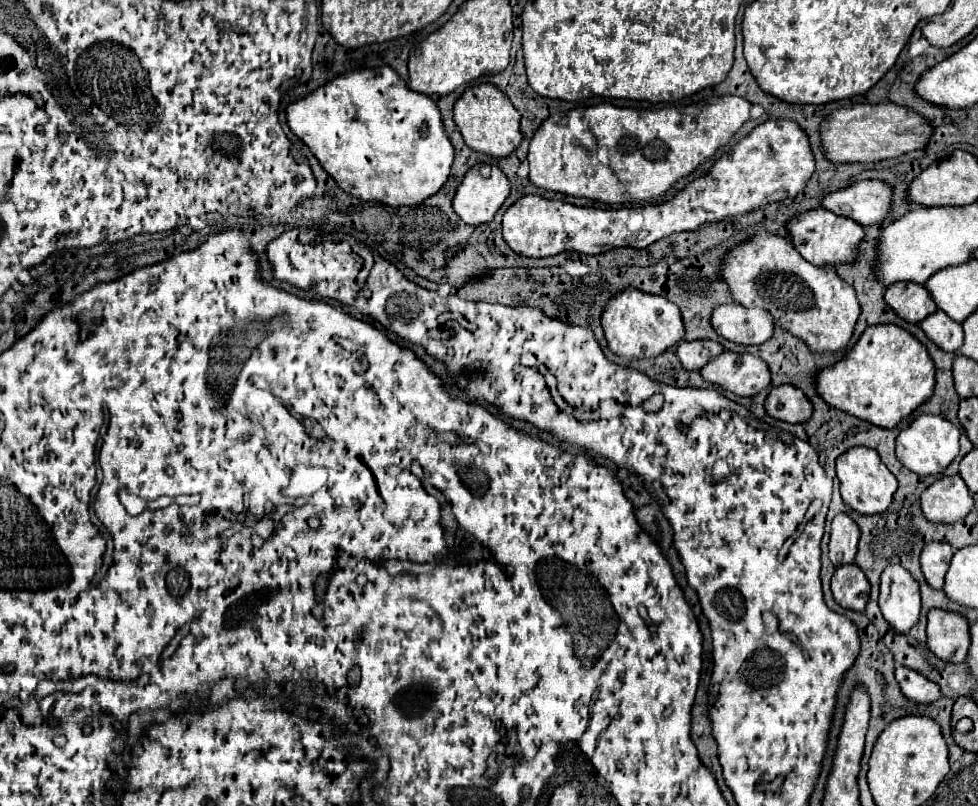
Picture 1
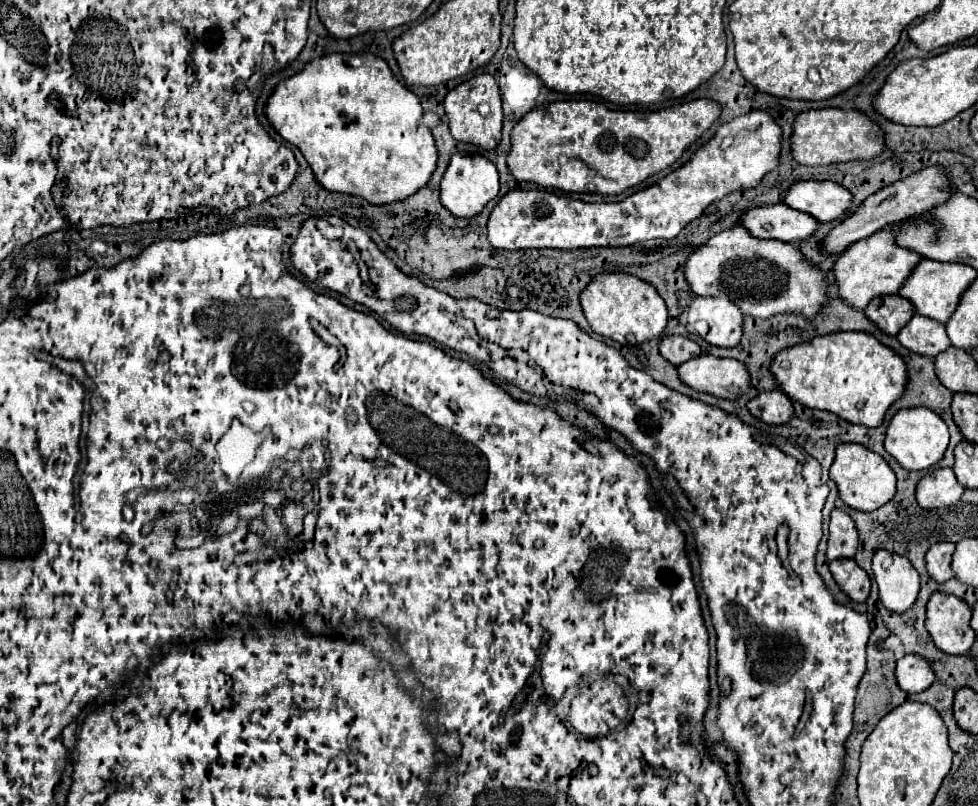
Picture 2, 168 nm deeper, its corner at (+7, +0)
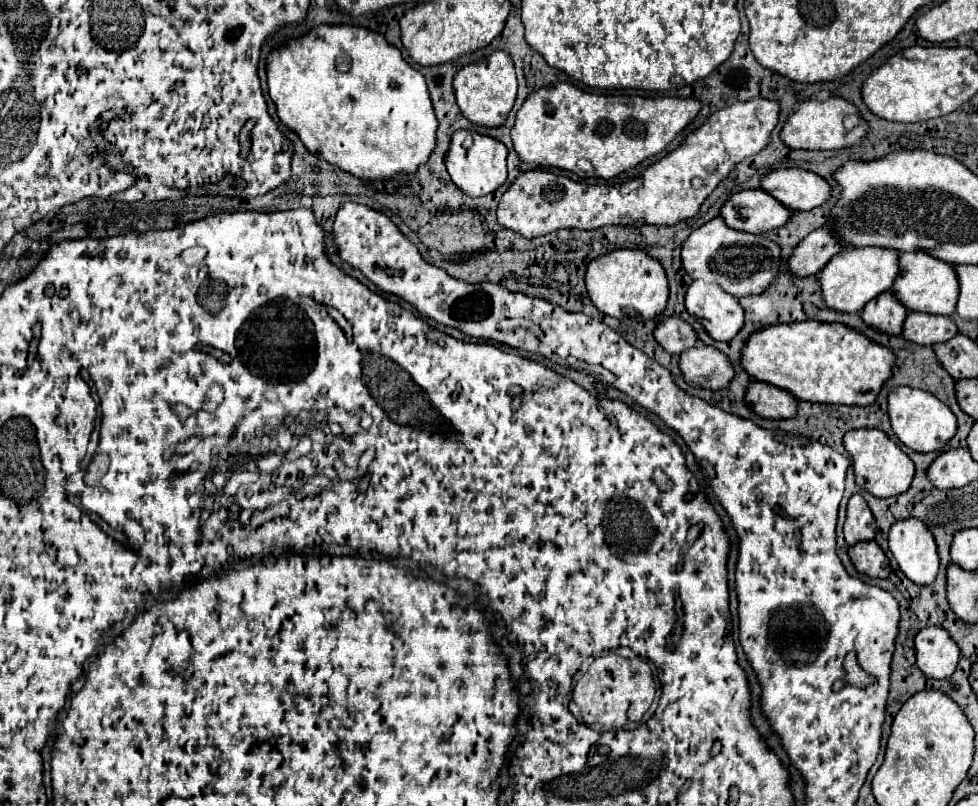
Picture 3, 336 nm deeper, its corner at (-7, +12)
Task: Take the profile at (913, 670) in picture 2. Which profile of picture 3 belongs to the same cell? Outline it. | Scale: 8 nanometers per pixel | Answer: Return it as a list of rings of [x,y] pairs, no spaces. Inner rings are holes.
[[[938,626],[922,628],[914,638],[914,650],[918,668],[924,672],[924,676],[934,680],[950,678],[960,658],[956,642]]]

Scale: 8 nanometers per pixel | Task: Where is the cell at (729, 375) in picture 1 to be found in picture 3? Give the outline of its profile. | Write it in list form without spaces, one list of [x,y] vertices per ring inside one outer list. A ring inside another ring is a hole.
[[[698,344],[680,356],[680,370],[690,386],[720,390],[730,384],[734,378],[734,368],[730,358],[706,344]]]

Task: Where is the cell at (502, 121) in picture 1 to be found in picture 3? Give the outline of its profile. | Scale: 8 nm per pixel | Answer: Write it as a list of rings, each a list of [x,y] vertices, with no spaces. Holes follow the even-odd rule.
[[[494,52],[492,56],[464,66],[454,76],[454,92],[460,104],[460,112],[474,124],[496,128],[502,126],[516,100],[516,72],[506,52]]]

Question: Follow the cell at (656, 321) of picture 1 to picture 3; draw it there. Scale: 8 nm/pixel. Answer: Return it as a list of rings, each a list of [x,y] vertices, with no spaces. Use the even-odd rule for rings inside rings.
[[[616,250],[596,258],[586,272],[586,290],[598,310],[618,320],[632,314],[644,320],[656,320],[664,312],[670,294],[666,272],[660,262],[640,250]]]

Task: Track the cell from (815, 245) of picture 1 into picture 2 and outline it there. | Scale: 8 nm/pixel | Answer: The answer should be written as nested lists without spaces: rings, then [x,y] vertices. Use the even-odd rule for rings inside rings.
[[[768,204],[746,210],[746,214],[740,216],[740,226],[744,226],[754,238],[800,242],[814,234],[820,222],[786,204]]]

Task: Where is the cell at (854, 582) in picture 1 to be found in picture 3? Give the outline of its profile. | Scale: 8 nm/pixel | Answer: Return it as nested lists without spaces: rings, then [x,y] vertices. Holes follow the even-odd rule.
[[[862,542],[848,548],[848,556],[860,574],[870,578],[888,578],[890,564],[882,548],[874,542]]]

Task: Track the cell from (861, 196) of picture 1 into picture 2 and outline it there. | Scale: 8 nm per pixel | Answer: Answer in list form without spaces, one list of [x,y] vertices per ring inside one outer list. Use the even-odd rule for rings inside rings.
[[[794,182],[782,196],[782,204],[810,214],[818,222],[830,222],[840,218],[852,202],[852,194],[836,182]]]

